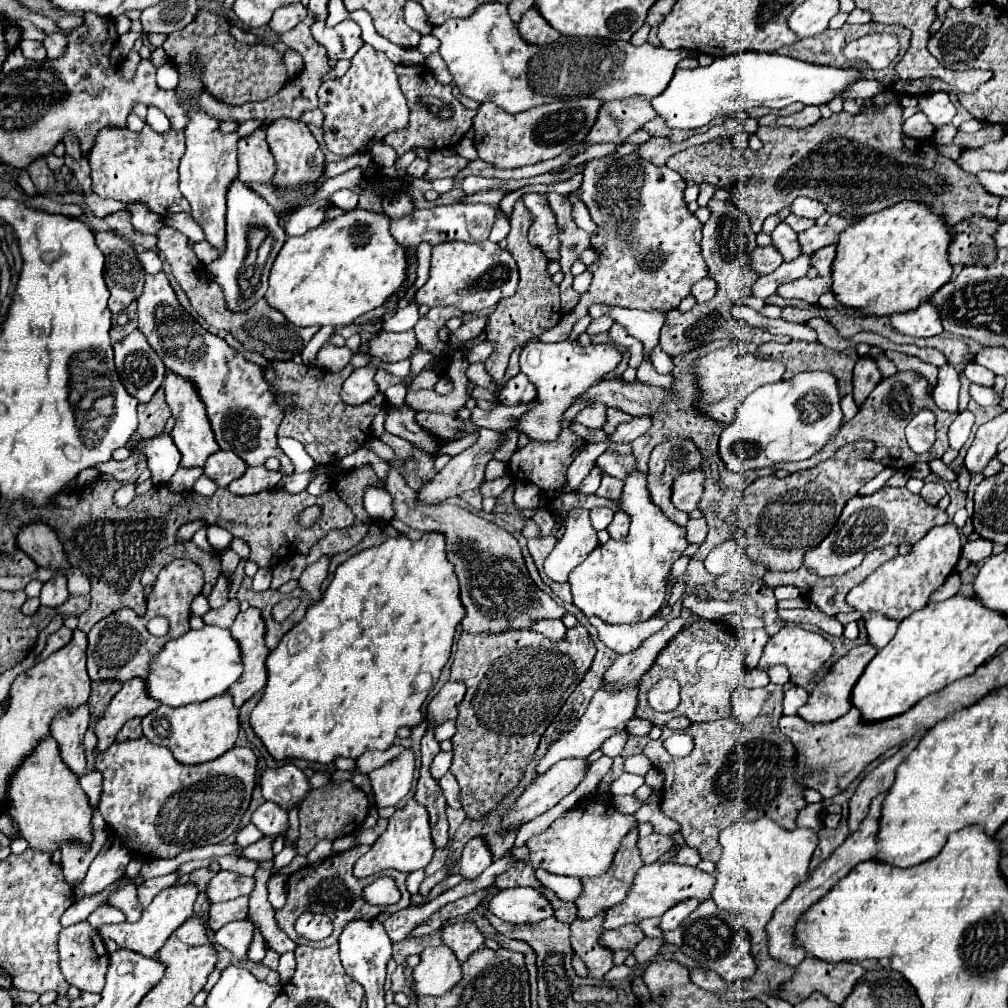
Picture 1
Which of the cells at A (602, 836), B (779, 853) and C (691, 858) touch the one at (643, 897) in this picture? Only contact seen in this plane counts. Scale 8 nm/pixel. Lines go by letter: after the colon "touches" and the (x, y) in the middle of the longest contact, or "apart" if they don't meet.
A: apart
B: touches (713, 887)
C: touches (684, 864)

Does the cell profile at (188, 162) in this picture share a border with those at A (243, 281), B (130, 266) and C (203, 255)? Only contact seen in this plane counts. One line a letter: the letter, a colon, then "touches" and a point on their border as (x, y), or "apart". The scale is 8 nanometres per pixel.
A: touches (226, 217)
B: apart
C: touches (212, 247)

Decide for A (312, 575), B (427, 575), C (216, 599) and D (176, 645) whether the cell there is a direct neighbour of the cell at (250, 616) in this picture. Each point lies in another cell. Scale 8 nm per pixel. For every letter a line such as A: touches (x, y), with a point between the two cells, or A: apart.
A: apart
B: touches (267, 670)
C: apart
D: touches (241, 657)

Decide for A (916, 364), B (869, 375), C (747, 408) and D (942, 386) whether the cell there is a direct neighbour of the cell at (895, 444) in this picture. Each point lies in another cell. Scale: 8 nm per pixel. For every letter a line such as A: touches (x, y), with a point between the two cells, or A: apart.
A: touches (918, 373)
B: touches (870, 391)
C: touches (817, 452)
D: touches (940, 407)

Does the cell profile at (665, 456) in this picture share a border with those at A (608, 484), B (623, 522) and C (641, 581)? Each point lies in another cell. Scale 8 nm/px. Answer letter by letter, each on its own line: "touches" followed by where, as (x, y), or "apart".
A: apart
B: apart
C: touches (659, 508)

